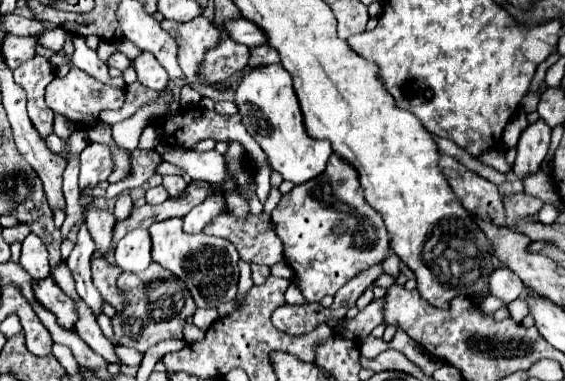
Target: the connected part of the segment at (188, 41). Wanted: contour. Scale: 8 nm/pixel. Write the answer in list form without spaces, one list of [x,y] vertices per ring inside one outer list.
[[[203,16],[181,24],[163,20],[161,28],[167,30],[179,44],[179,66],[183,68],[189,84],[207,84],[199,78],[199,68],[203,66],[203,58],[207,50],[215,48],[221,42],[219,30]]]

